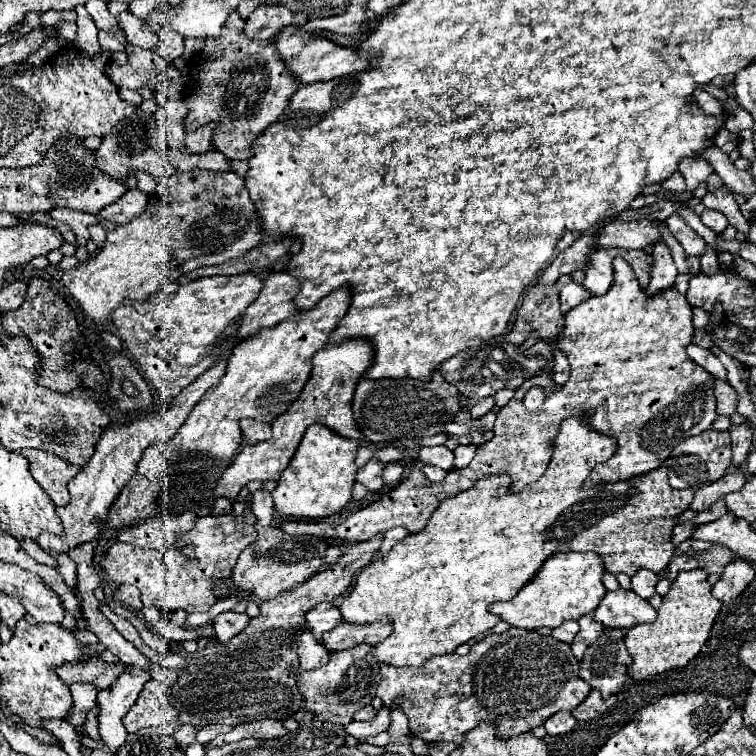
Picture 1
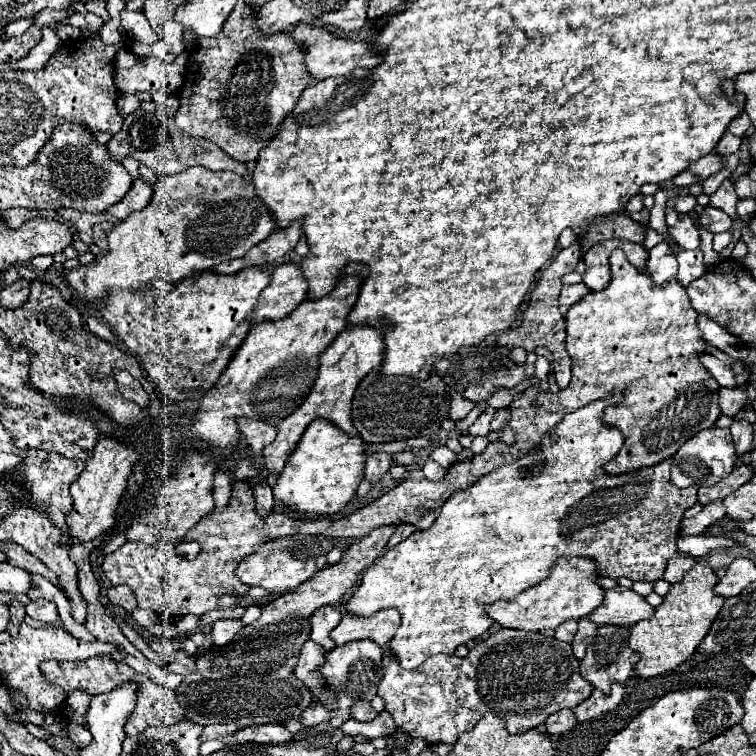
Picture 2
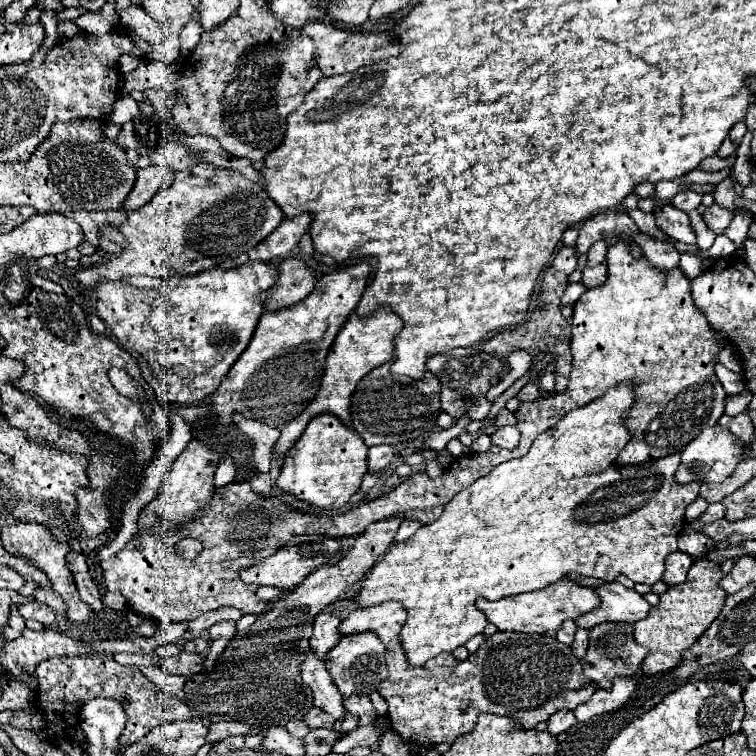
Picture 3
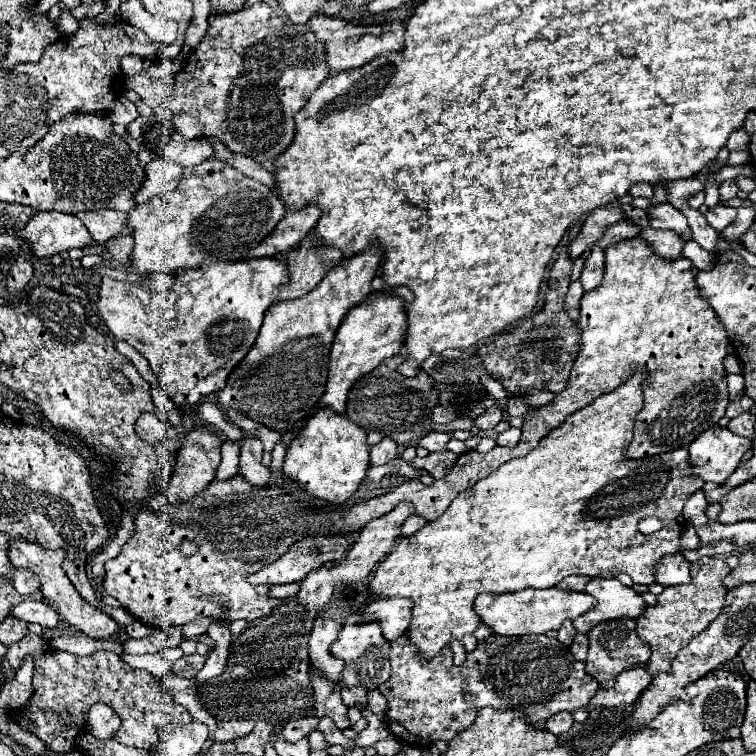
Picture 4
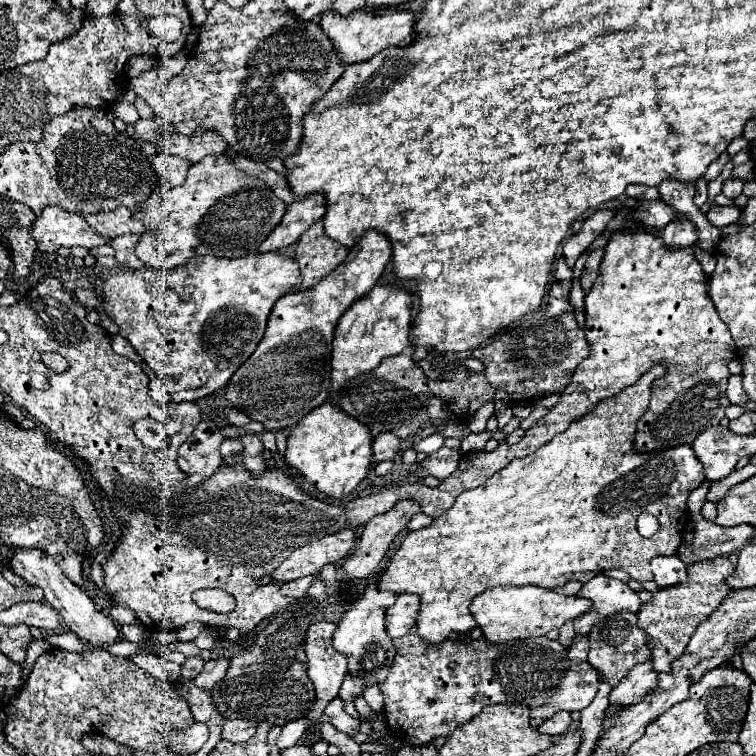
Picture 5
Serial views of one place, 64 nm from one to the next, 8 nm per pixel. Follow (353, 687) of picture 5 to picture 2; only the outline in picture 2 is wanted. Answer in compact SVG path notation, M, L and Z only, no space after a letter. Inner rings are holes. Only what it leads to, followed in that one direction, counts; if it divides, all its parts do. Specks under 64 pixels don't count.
M358 700L356 704L354 704L354 708L350 708L350 716L352 718L356 718L356 720L360 720L360 722L368 722L368 720L374 720L376 718L376 710L370 706L370 702L366 702L366 700Z

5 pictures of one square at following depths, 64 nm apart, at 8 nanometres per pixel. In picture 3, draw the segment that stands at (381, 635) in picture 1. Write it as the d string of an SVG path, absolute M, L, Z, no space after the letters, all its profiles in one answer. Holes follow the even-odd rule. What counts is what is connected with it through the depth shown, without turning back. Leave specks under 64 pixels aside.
M384 602L378 604L376 608L360 608L354 610L346 620L342 620L340 632L342 636L346 634L360 634L360 632L376 632L378 638L388 644L392 638L400 634L400 628L404 626L406 612L402 604Z

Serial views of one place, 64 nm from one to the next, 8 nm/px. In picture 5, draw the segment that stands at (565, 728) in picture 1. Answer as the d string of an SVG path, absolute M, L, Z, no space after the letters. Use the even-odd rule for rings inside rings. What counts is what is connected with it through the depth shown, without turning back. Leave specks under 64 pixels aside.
M558 712L556 716L548 718L546 722L542 722L538 726L538 732L542 734L550 734L550 736L562 736L568 728L572 726L572 718L568 712Z

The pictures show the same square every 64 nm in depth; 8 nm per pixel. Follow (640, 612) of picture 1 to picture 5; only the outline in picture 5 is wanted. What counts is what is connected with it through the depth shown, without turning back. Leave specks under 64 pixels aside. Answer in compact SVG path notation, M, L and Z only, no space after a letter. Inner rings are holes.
M598 574L592 580L588 580L586 584L582 584L582 588L576 596L592 600L592 608L574 620L576 634L588 634L590 628L600 618L606 618L606 616L622 612L622 610L638 612L638 608L642 606L642 600L638 598L638 594L634 590L630 590L624 582L608 578L604 574Z

